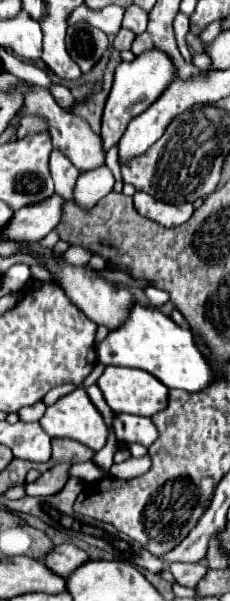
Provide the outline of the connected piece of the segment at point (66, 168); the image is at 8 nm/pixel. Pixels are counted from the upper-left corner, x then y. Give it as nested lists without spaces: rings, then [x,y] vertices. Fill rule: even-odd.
[[[53,149],[49,157],[49,171],[55,181],[55,193],[59,193],[65,199],[71,199],[75,181],[79,177],[79,169],[59,149]]]

